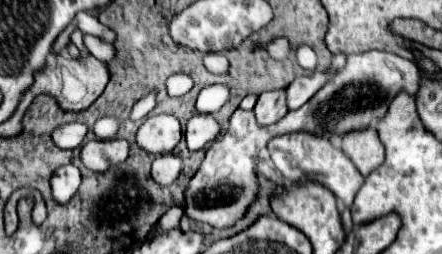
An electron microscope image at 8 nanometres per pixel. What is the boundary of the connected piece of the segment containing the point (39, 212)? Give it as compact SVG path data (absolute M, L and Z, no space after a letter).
M39 191L30 192L30 196L34 198L34 208L32 208L32 222L34 222L36 226L40 226L40 224L46 220L46 204L44 204L44 200L42 200L42 195Z

